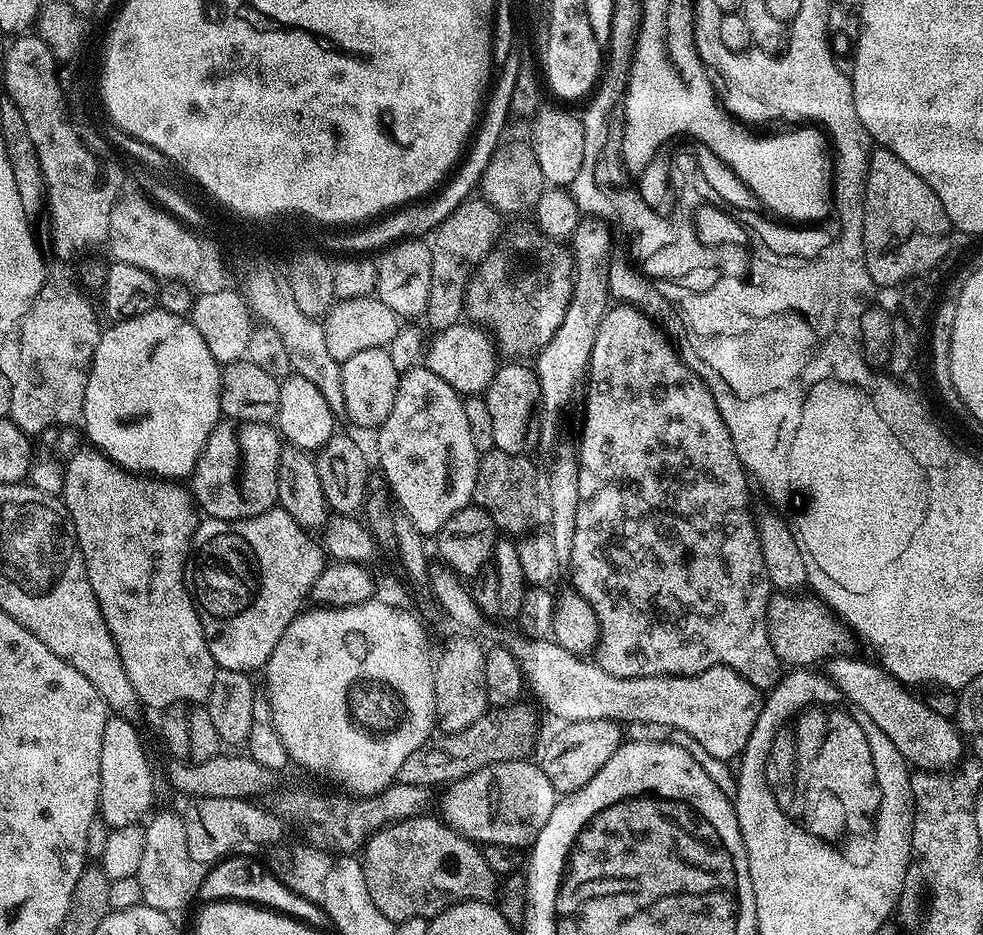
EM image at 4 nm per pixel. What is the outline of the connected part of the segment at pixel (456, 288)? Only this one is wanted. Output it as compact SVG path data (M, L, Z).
M469 198L461 202L458 206L458 210L454 210L454 214L450 214L450 218L446 218L446 222L442 222L430 236L430 298L428 299L428 310L426 313L426 320L429 320L433 324L433 329L439 330L442 328L449 328L451 324L457 323L465 315L466 312L466 301L468 299L468 284L472 281L472 276L475 275L480 264L492 253L493 248L497 244L501 243L502 235L500 231L503 230L504 224L502 221L502 213L495 208L495 206L488 204L483 198Z

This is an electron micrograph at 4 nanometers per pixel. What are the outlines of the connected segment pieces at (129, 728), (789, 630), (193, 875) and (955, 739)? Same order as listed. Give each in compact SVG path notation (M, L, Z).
M124 714L109 715L106 730L102 730L98 816L109 829L141 823L153 811L152 795L156 792L156 784L152 781L152 764L144 753L144 740L139 730L128 719Z
M776 594L773 595L772 600L768 604L768 633L770 634L770 642L774 646L774 654L780 659L781 662L783 662L785 665L788 666L812 666L815 664L812 664L817 660L817 662L823 661L825 658L831 657L833 655L834 649L832 647L835 646L836 643L840 640L840 635L843 634L843 632L846 632L845 625L841 623L841 621L837 618L836 614L832 611L831 608L828 607L827 604L821 602L819 599L811 598L812 600L808 600L803 604L802 601L796 600L800 598L793 598L791 595L788 594Z
M179 811L158 812L147 821L144 829L146 846L142 849L142 863L136 877L142 886L143 904L154 910L176 914L179 908L187 906L188 899L197 891L198 872L190 858L190 846L186 846L183 815Z
M836 654L825 659L822 668L825 668L823 671L836 688L842 690L848 700L854 702L854 706L866 710L870 722L874 722L874 726L878 726L878 730L882 730L882 734L886 734L886 738L894 742L894 750L898 750L900 757L913 769L944 772L959 765L965 741L955 723L942 718L942 714L934 714L927 702L911 696L907 687L893 679L877 663L871 663L859 660L856 656Z

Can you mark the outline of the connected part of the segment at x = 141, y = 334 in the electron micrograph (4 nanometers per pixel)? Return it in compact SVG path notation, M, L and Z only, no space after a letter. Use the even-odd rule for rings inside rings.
M153 310L146 314L138 314L129 320L118 320L109 323L100 333L100 341L94 350L94 358L92 359L90 374L86 382L86 398L84 399L84 415L82 417L82 425L84 424L84 430L82 429L83 435L88 435L87 443L91 447L109 456L125 472L143 474L148 478L159 478L171 482L183 481L183 476L184 479L191 477L192 471L196 468L198 458L210 438L210 434L216 429L216 425L222 419L220 411L221 371L221 365L216 363L214 354L210 354L210 350L206 347L206 342L202 342L202 334L198 334L198 330L194 330L191 319L175 316L169 312Z

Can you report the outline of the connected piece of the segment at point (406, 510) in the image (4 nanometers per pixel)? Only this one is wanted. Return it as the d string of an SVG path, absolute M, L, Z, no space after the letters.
M417 366L410 369L409 372L401 375L398 382L398 394L394 394L394 410L390 410L390 414L386 418L386 422L380 425L376 436L376 452L380 455L380 468L385 483L388 484L388 491L391 498L398 505L399 511L403 515L410 518L410 522L414 522L416 527L425 538L435 537L437 532L442 530L442 526L446 526L446 522L450 522L450 518L454 518L454 514L458 514L458 510L469 507L473 503L472 495L474 494L474 486L478 478L479 462L481 453L474 450L474 441L470 438L470 425L466 422L466 410L464 409L464 400L461 393L455 392L450 386L446 386L446 382L442 382L442 378L438 378L438 374L434 374L426 366Z

